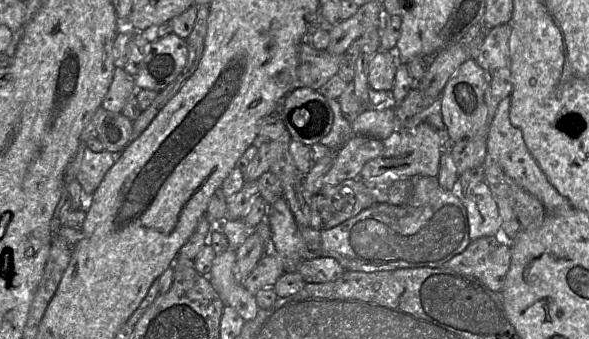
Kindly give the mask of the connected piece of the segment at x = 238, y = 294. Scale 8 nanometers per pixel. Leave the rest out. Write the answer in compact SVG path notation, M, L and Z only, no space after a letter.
M228 248L218 253L213 260L208 279L218 292L225 305L231 306L245 321L257 316L259 307L255 296L251 294L242 283L234 278L234 265L236 252Z

